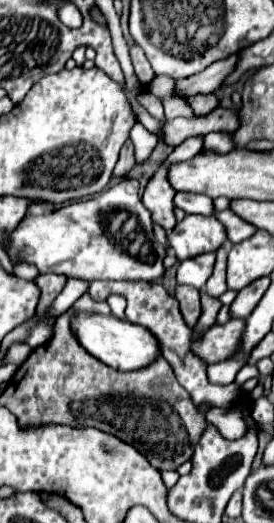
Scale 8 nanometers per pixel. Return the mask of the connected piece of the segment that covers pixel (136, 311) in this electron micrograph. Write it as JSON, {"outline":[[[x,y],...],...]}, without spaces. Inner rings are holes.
{"outline":[[[95,280],[89,286],[89,294],[93,300],[105,300],[109,294],[121,294],[127,298],[127,310],[125,318],[131,324],[139,324],[147,328],[161,344],[161,356],[171,364],[179,384],[189,392],[191,400],[195,406],[209,406],[209,408],[229,408],[231,404],[237,402],[241,390],[237,384],[229,384],[227,388],[215,386],[207,380],[205,372],[205,362],[199,360],[195,354],[191,354],[191,328],[185,324],[177,300],[165,292],[163,286],[153,284],[153,282],[103,282]]]}

